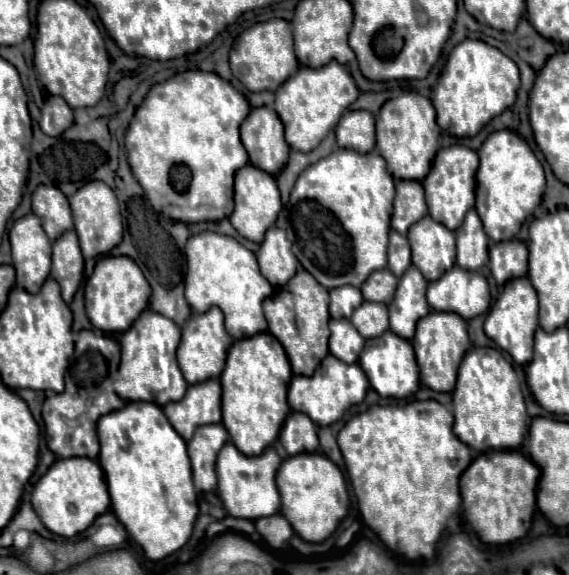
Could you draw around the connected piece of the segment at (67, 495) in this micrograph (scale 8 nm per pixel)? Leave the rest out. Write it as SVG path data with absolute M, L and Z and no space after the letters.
M69 457L69 459L57 459L49 467L49 471L37 481L31 505L49 531L61 537L73 537L85 531L99 515L103 515L111 507L111 501L105 475L99 463L87 457Z

